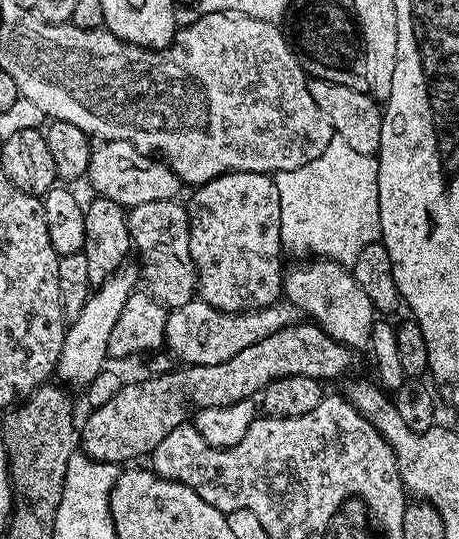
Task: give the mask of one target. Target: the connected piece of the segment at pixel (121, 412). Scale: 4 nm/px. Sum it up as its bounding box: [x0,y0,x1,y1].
[80,321,355,465]

